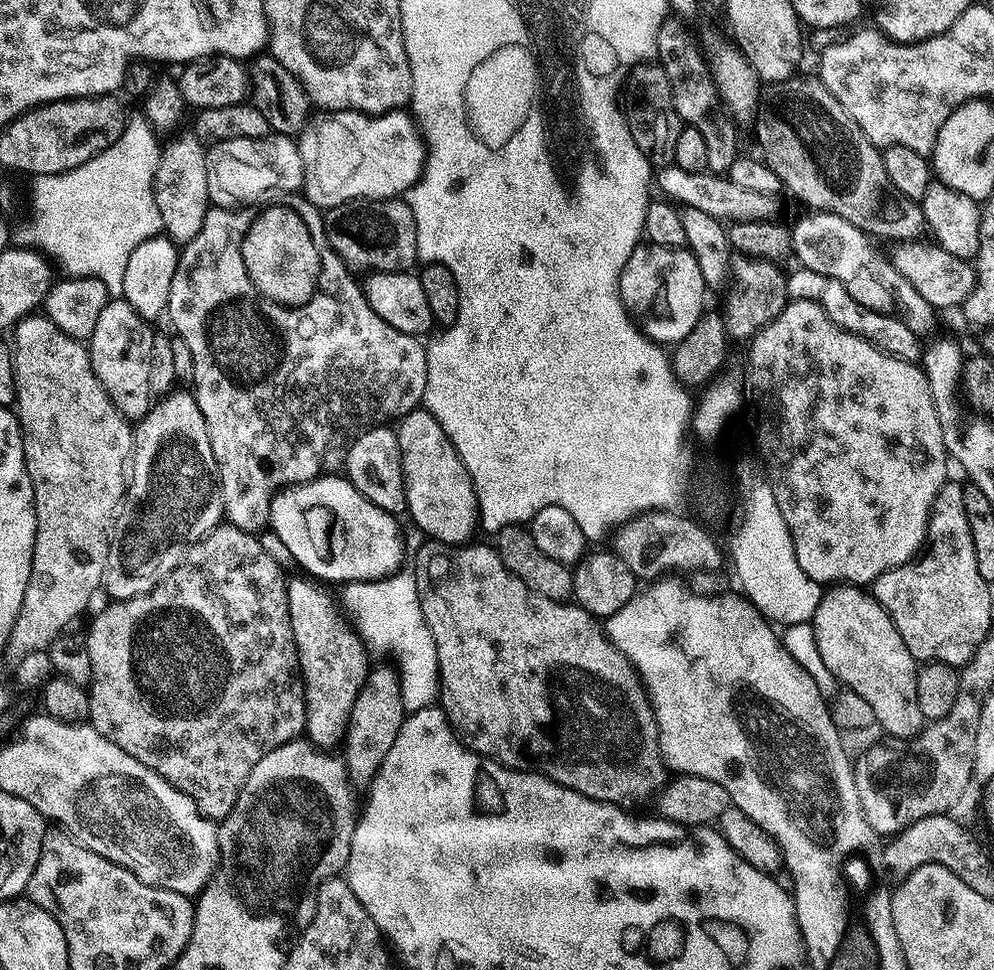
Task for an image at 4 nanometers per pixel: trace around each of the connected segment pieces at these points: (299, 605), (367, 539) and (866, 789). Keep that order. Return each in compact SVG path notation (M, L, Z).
M288 580L290 624L304 681L304 732L317 749L336 750L344 743L354 702L368 681L370 653L338 608L336 613L331 598L306 580Z
M321 474L314 480L309 480L306 484L298 484L290 488L285 488L278 492L272 502L272 519L270 521L270 528L274 535L281 540L283 549L290 552L294 559L305 568L311 577L317 581L322 580L342 580L341 582L351 581L373 581L383 580L401 571L400 563L404 560L404 536L400 533L400 524L393 513L382 510L378 506L374 506L374 502L370 502L370 498L366 498L361 492L356 489L343 475L327 476Z
M945 718L933 720L925 723L911 740L893 739L888 742L892 744L872 744L860 757L855 757L852 773L854 786L858 790L858 802L866 822L870 822L877 837L892 838L910 825L918 823L923 816L951 813L951 808L963 798L968 783L973 783L972 763L978 722L972 720L972 732L968 732L968 728L956 728L956 720L952 720L952 728L944 728L944 724L948 724Z

